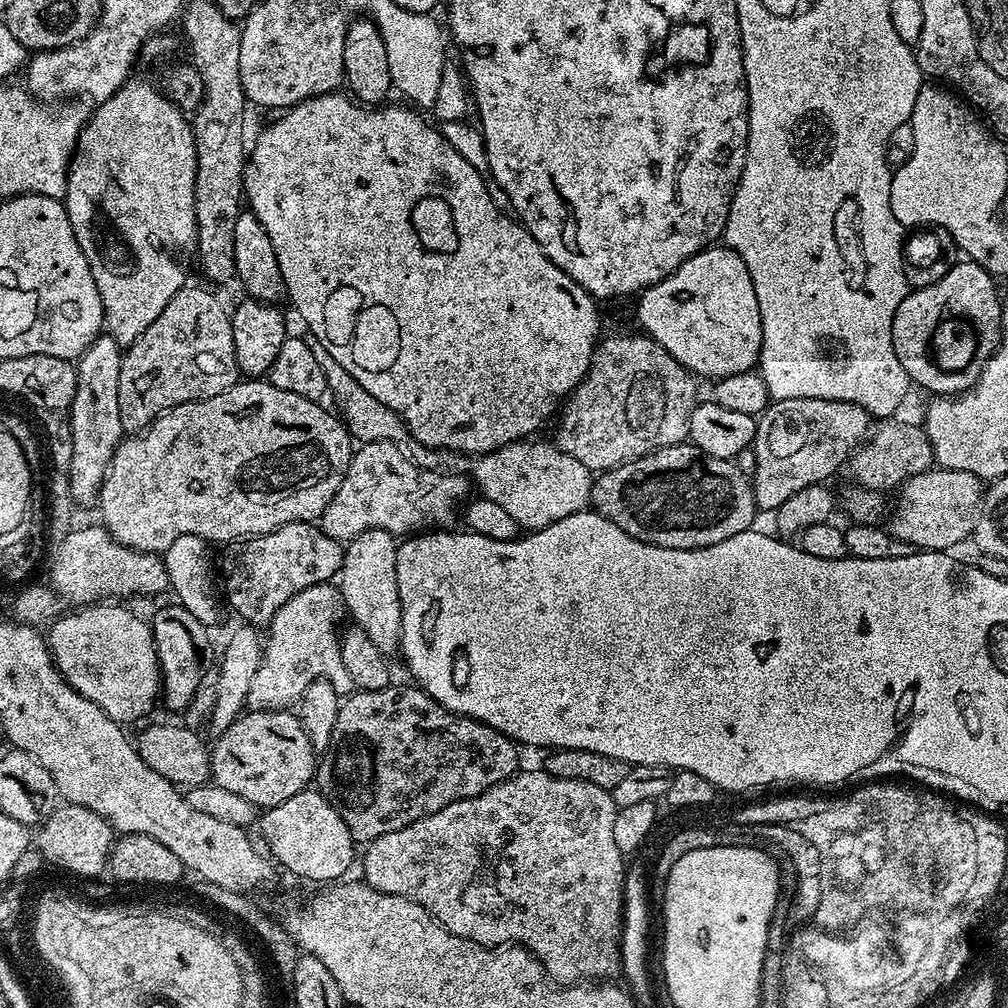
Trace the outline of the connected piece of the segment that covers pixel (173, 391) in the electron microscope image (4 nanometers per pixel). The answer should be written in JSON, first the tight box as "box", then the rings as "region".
{"box":[118,288,238,434],"region":[[[180,288],[123,358],[122,374],[118,374],[118,414],[128,434],[143,433],[157,416],[174,406],[214,398],[238,380],[229,309],[204,288]]]}

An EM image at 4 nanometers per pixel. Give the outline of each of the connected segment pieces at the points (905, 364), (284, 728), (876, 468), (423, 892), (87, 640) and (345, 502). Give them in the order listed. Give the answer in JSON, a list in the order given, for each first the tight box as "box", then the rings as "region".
[{"box":[892,258,1002,396],"region":[[[967,258],[961,264],[953,263],[930,286],[911,289],[908,297],[898,306],[892,323],[892,341],[894,354],[898,354],[898,362],[902,362],[902,370],[906,370],[909,381],[917,389],[932,392],[936,396],[954,396],[967,392],[976,385],[986,362],[992,357],[1000,342],[1000,309],[1002,301],[996,293],[997,281],[982,266]]]},{"box":[210,710,318,810],"region":[[[292,710],[245,711],[228,730],[215,737],[210,759],[211,783],[246,798],[260,810],[278,806],[305,791],[318,772],[318,753],[311,746],[301,717]]]},{"box":[850,418,933,494],"region":[[[884,418],[880,424],[871,429],[870,435],[850,457],[852,464],[852,476],[857,485],[868,488],[871,492],[888,494],[888,491],[899,489],[910,478],[916,474],[927,472],[933,467],[932,447],[928,441],[928,435],[924,433],[923,427],[907,425],[893,418]]]},{"box":[362,770,626,986],"region":[[[521,770],[508,780],[503,780],[494,786],[490,786],[482,794],[478,794],[474,798],[450,802],[450,806],[446,806],[442,810],[438,810],[426,818],[418,818],[418,822],[410,822],[410,826],[402,826],[402,830],[394,830],[394,834],[382,834],[382,838],[371,840],[362,852],[362,860],[364,856],[364,876],[362,875],[362,880],[363,883],[374,886],[374,890],[378,890],[379,892],[401,896],[410,902],[418,902],[418,906],[425,908],[428,913],[443,926],[443,928],[450,930],[455,936],[473,940],[474,943],[481,944],[487,948],[497,949],[501,946],[519,946],[527,948],[528,951],[539,960],[543,968],[548,971],[548,977],[550,977],[552,981],[561,986],[578,984],[581,983],[581,981],[576,977],[576,970],[578,970],[578,974],[580,974],[580,972],[596,974],[596,962],[622,962],[621,960],[614,960],[614,958],[596,958],[596,956],[606,956],[604,952],[608,952],[608,956],[620,956],[620,954],[610,954],[610,952],[614,952],[614,950],[612,950],[614,946],[620,946],[620,937],[624,934],[624,930],[618,930],[618,928],[624,928],[624,874],[626,871],[626,856],[625,853],[618,850],[618,846],[614,842],[614,818],[616,817],[617,811],[618,809],[611,791],[602,786],[594,786],[594,782],[578,782],[577,780],[571,780],[570,778],[554,778],[549,772],[543,770],[537,770],[537,772]]]},{"box":[46,602,162,726],"region":[[[97,602],[80,606],[69,616],[53,619],[46,639],[52,649],[52,660],[66,683],[106,710],[106,714],[120,725],[129,726],[158,704],[162,681],[151,623],[116,604],[119,603]]]},{"box":[318,442,468,542],"region":[[[370,442],[369,444],[361,443],[359,447],[352,453],[352,461],[346,470],[346,478],[342,480],[342,486],[338,486],[338,494],[334,494],[334,498],[330,498],[330,506],[326,506],[326,510],[320,515],[318,527],[323,530],[330,538],[347,542],[354,539],[358,534],[362,534],[366,530],[382,530],[388,532],[391,536],[397,538],[407,537],[409,534],[420,534],[425,530],[448,530],[453,527],[452,524],[456,520],[456,511],[461,511],[462,505],[465,503],[464,495],[468,492],[468,480],[464,476],[443,476],[440,472],[431,472],[428,468],[419,468],[410,457],[404,453],[405,449],[399,444],[391,444],[390,442]]]}]

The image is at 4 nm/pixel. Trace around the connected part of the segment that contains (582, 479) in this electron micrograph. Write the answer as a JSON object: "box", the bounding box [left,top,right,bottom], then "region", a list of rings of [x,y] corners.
{"box":[476,438,594,529],"region":[[[540,438],[516,440],[492,452],[483,453],[477,460],[480,460],[476,464],[477,470],[480,471],[479,495],[496,502],[506,510],[506,514],[510,514],[521,529],[545,528],[570,514],[585,511],[591,505],[594,474],[586,466],[582,466],[578,458],[570,458],[570,454],[557,448],[555,443],[543,444]]]}

